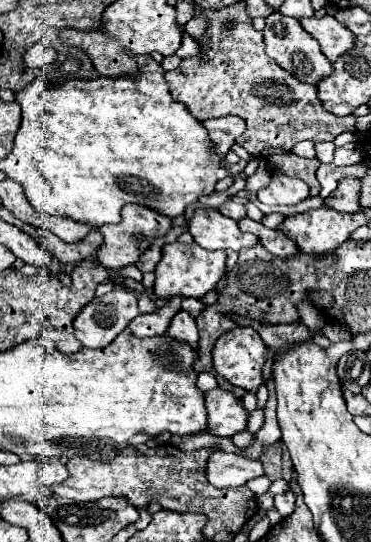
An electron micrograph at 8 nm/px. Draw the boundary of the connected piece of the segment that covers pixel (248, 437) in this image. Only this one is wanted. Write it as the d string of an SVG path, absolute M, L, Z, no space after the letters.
M239 431L239 433L235 433L235 437L231 437L231 439L233 439L235 447L241 449L241 451L245 451L249 445L255 443L255 435L249 433L249 431Z

